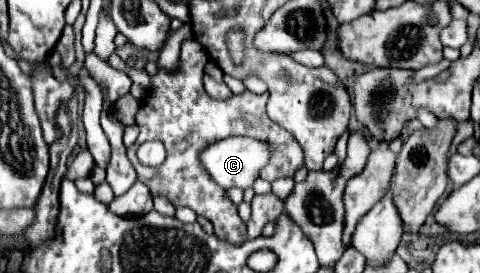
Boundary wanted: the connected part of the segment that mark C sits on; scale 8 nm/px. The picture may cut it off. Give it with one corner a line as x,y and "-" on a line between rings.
236,136
236,138
224,138
214,142
212,146
204,148
202,154
202,164
208,170
208,174
216,180
216,184
220,184
222,188
250,188
260,170
268,164
270,160
270,146
264,140
256,140
256,138
248,138
248,136

